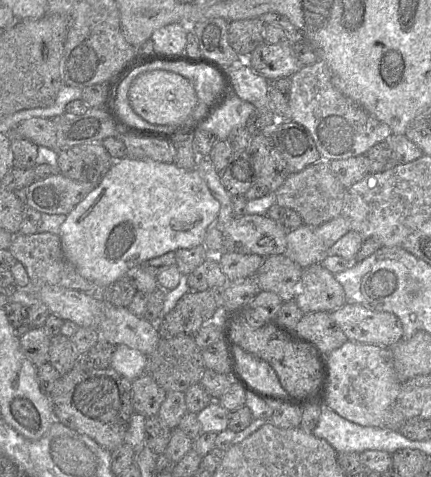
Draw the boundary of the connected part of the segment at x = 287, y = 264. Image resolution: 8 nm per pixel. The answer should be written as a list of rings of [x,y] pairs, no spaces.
[[[285,254],[264,258],[258,272],[260,290],[276,293],[282,301],[292,301],[299,288],[303,268]]]

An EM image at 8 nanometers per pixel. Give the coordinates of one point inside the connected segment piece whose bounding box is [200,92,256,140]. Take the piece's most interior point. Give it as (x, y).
(234, 113)

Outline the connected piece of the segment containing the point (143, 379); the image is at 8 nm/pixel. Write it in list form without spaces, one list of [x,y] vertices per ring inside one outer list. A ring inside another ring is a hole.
[[[143,373],[132,381],[134,412],[146,418],[158,415],[166,393],[148,373]]]

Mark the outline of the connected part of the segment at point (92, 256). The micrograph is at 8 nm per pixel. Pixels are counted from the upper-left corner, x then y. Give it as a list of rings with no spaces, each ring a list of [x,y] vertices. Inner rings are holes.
[[[126,156],[114,161],[97,186],[66,215],[66,219],[60,226],[58,235],[63,254],[67,261],[73,265],[82,277],[91,281],[100,289],[122,279],[129,269],[139,267],[145,260],[161,256],[167,252],[175,252],[178,249],[192,249],[203,244],[207,229],[217,222],[219,210],[220,202],[213,196],[207,183],[197,169],[186,170],[178,167],[175,163],[134,159]]]

